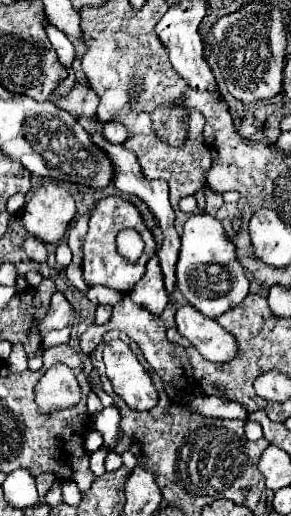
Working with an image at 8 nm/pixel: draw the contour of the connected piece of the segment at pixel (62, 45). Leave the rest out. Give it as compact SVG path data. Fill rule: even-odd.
M45 22L45 32L47 32L47 38L49 42L53 44L53 48L57 50L57 56L59 56L59 62L69 68L75 60L75 50L73 50L73 44L69 42L69 38L59 30L55 28L51 22Z

